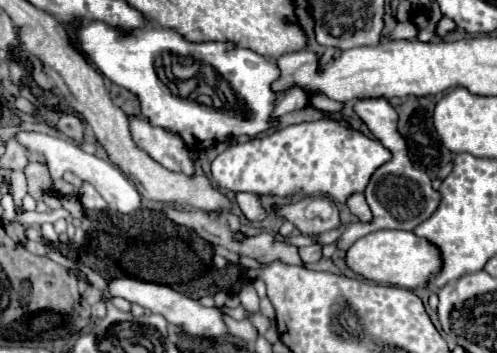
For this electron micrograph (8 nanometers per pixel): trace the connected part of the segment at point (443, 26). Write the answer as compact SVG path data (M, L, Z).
M442 16L442 18L440 18L440 22L436 24L434 34L436 34L436 38L444 38L446 34L450 34L450 32L454 32L454 30L456 30L456 22L452 22L450 18Z

